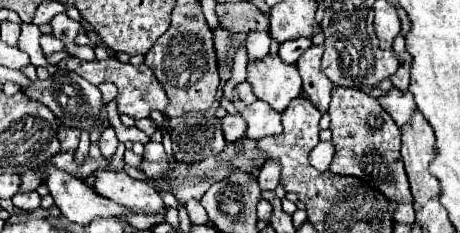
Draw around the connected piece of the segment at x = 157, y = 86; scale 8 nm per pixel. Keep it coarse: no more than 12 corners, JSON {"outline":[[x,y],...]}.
{"outline":[[116,58],[58,62],[90,84],[118,88],[118,114],[166,114],[168,96],[146,66]]}

